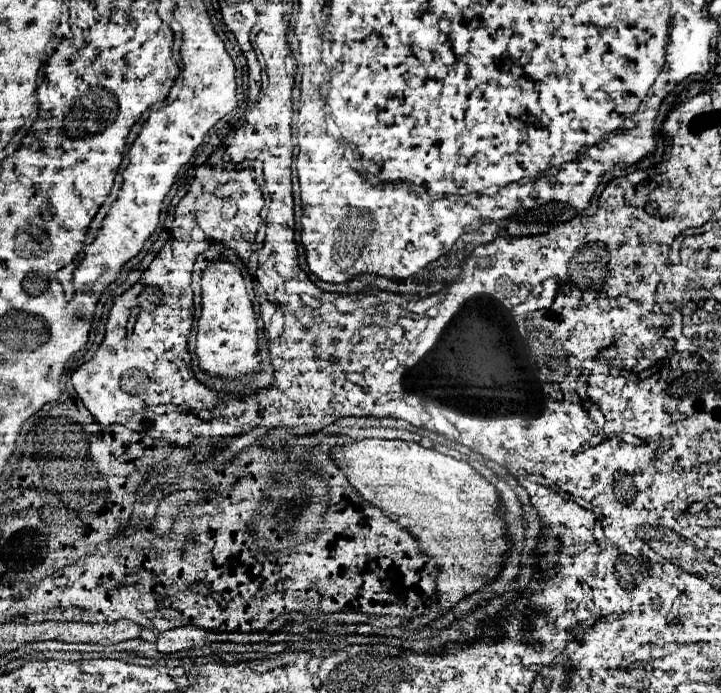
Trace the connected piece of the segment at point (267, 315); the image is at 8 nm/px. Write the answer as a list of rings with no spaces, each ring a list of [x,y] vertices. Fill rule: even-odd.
[[[267,296],[265,300],[260,303],[260,310],[261,310],[261,318],[264,321],[265,326],[269,326],[271,323],[271,319],[273,314],[280,308],[278,305],[274,304],[275,301],[267,300]],[[268,302],[268,303],[263,303]]]

